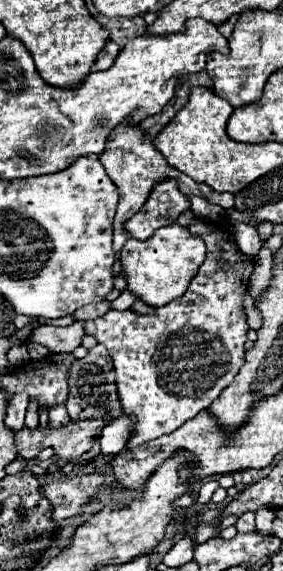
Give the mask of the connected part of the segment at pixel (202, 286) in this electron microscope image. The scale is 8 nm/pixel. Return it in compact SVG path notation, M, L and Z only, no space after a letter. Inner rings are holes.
M197 218L187 230L203 238L207 255L181 298L171 300L147 316L131 310L109 310L101 318L85 322L85 334L97 338L109 350L117 372L117 392L123 412L137 418L127 448L171 434L209 408L245 362L249 326L243 300L255 260L239 250L225 218L215 222Z

